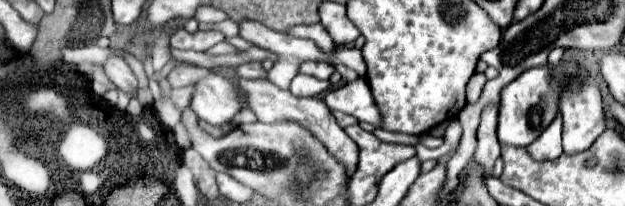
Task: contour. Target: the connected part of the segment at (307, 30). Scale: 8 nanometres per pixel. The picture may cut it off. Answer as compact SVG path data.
M317 22L317 24L311 24L311 26L293 26L289 30L291 36L299 36L299 38L309 38L313 40L323 52L333 52L335 50L335 44L333 40L329 38L329 34L325 32L325 28Z

